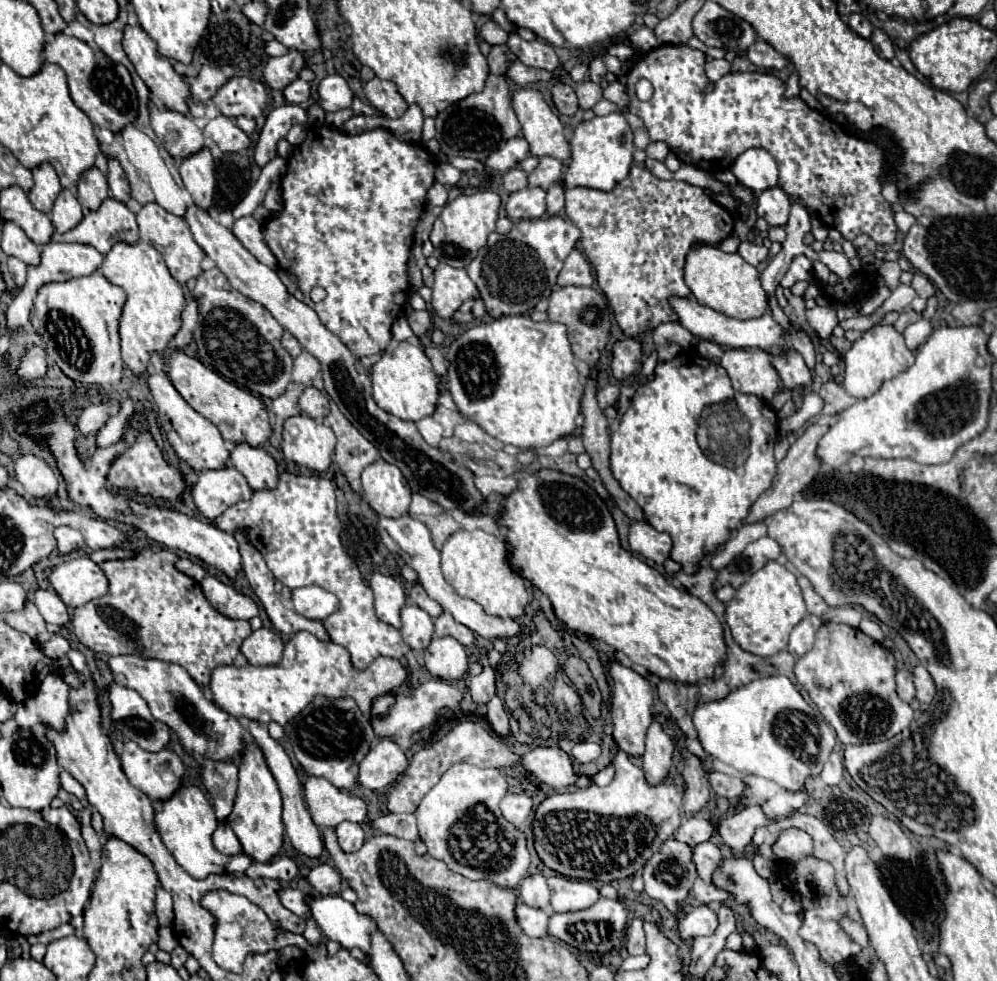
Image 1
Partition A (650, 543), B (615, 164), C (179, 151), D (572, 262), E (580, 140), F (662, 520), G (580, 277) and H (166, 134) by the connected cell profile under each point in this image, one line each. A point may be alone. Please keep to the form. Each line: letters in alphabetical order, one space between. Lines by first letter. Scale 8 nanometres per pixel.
A
B E
C H
D G
F

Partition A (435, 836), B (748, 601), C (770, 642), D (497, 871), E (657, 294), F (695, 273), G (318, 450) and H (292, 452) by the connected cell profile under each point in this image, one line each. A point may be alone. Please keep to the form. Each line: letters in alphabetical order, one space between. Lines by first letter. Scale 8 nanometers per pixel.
A D
B C
E
F
G H

